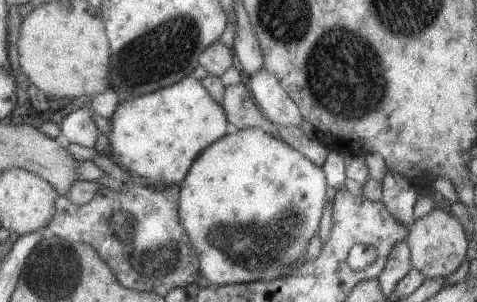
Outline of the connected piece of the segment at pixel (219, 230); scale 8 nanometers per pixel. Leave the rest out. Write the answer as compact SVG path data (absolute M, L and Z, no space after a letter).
M260 128L238 129L236 133L226 134L210 144L198 155L189 168L186 178L180 184L179 196L180 220L194 247L195 255L199 258L199 269L203 277L212 284L226 286L227 284L262 282L262 280L270 282L274 278L280 278L290 273L297 264L304 262L306 250L312 238L320 230L320 220L330 190L321 166L317 166L308 157L296 151L290 144L280 139L280 136L274 136Z

